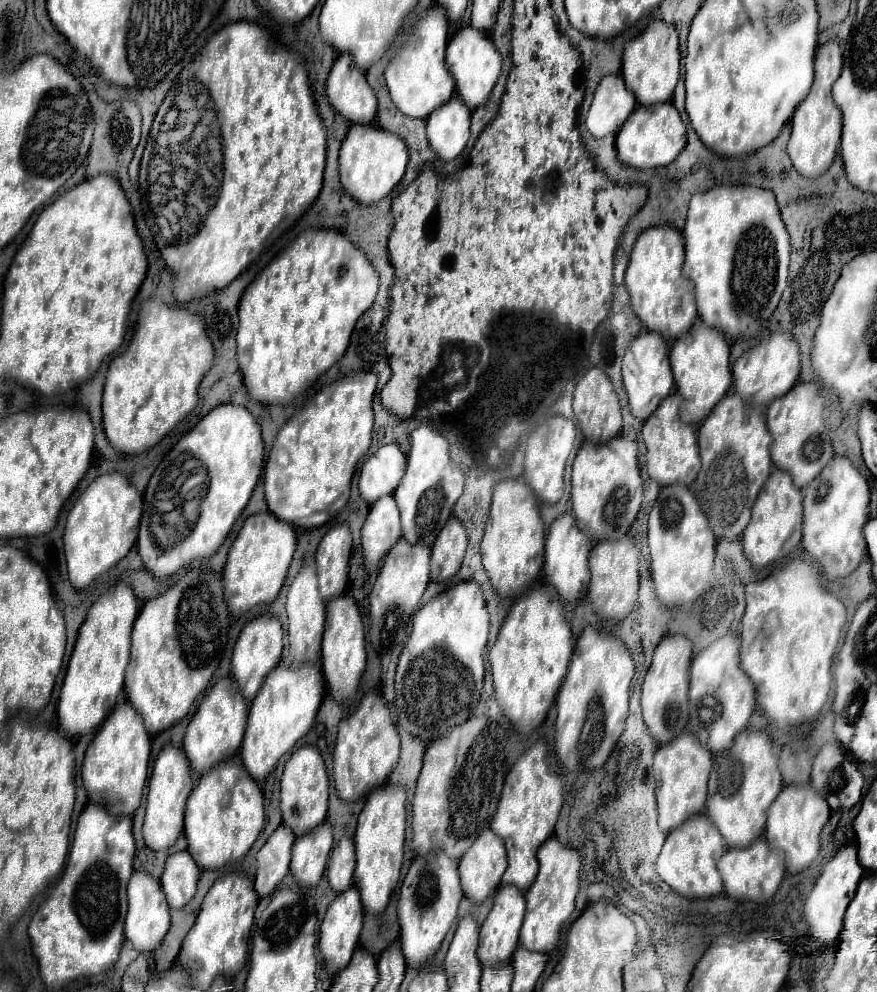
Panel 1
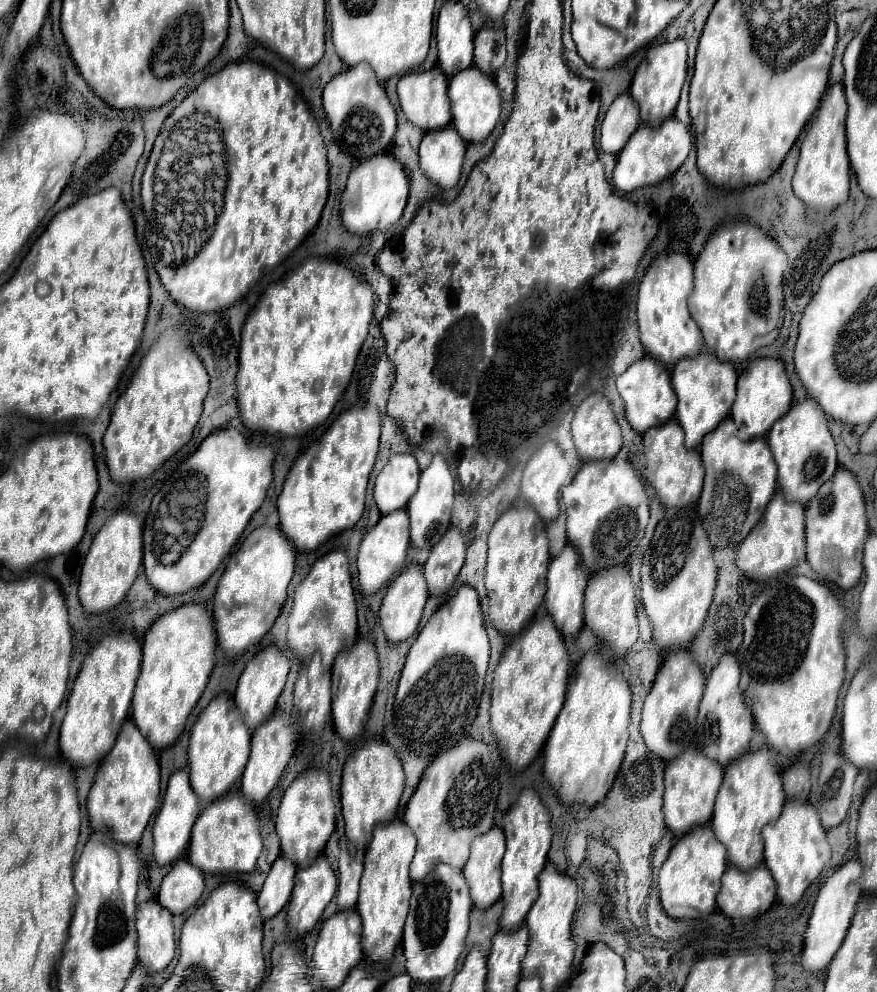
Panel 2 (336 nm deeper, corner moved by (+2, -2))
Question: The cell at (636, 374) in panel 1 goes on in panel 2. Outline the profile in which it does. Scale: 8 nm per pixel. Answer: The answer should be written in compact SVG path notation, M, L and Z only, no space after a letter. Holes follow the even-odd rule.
M645 356L637 362L633 362L619 378L617 378L617 390L625 402L625 416L631 424L631 428L639 434L647 432L653 426L665 424L665 420L673 418L677 408L677 394L671 386L671 372L665 364L659 360L653 360L651 356Z

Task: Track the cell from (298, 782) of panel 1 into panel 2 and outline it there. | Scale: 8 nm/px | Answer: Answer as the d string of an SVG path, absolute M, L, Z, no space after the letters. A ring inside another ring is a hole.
M311 768L299 774L285 790L275 820L275 828L281 838L281 852L285 852L285 856L289 856L289 860L293 860L293 864L297 864L299 868L305 864L313 864L313 860L323 854L325 844L335 830L335 810L337 808L333 802L327 772Z

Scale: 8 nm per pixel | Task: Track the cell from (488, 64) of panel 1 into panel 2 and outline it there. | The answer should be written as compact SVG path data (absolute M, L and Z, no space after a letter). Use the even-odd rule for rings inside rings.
M475 66L463 72L457 72L449 80L449 100L451 100L453 128L457 128L459 136L465 142L485 142L487 136L497 126L499 114L501 114L501 96L495 80L479 72L479 68Z

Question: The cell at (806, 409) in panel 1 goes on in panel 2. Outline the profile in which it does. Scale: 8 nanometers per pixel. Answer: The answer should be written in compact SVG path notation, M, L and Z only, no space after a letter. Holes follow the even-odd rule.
M813 398L793 404L793 408L781 420L777 420L777 424L773 424L767 440L779 468L779 490L789 502L807 504L819 492L821 484L829 480L833 472L837 472L835 440L829 432L825 412Z

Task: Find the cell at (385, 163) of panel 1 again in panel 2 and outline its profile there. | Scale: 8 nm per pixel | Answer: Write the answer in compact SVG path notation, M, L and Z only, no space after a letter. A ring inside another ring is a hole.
M389 154L363 160L347 178L345 192L341 196L341 220L353 234L369 234L375 230L387 232L399 222L409 196L409 178L405 168Z

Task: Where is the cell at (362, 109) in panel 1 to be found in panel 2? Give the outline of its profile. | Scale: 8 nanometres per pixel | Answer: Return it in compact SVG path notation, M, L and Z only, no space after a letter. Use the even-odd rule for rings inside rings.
M357 64L347 72L337 74L323 90L323 110L331 124L335 144L359 160L385 154L397 130L395 108L369 64Z

